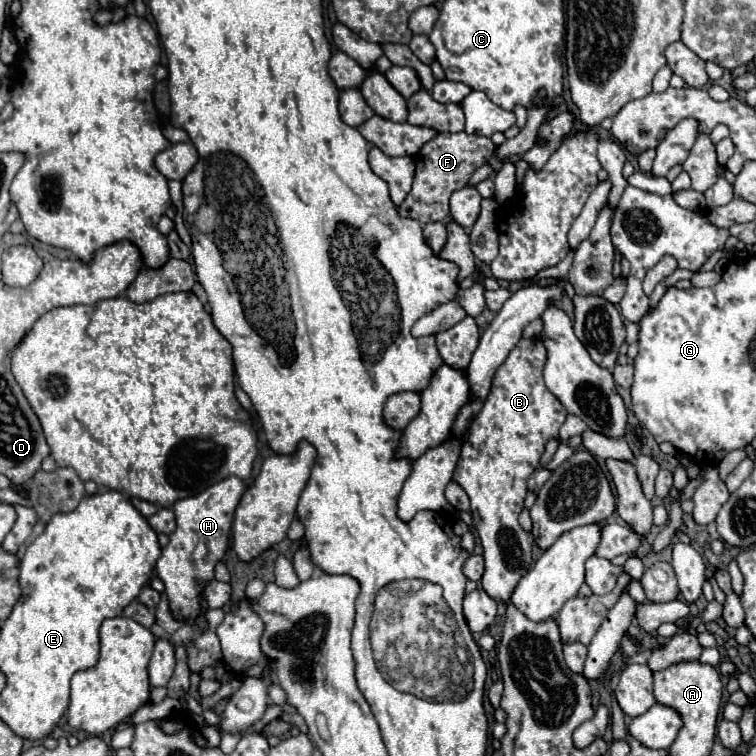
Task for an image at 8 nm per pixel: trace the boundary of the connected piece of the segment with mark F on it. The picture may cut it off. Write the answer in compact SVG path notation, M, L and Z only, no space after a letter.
M441 132L433 140L429 140L419 154L413 156L415 160L415 180L413 188L407 194L405 202L399 206L399 214L403 218L419 220L421 224L429 222L445 222L449 218L449 198L455 190L469 184L473 172L487 164L495 152L495 144L491 138L465 134L465 132Z

